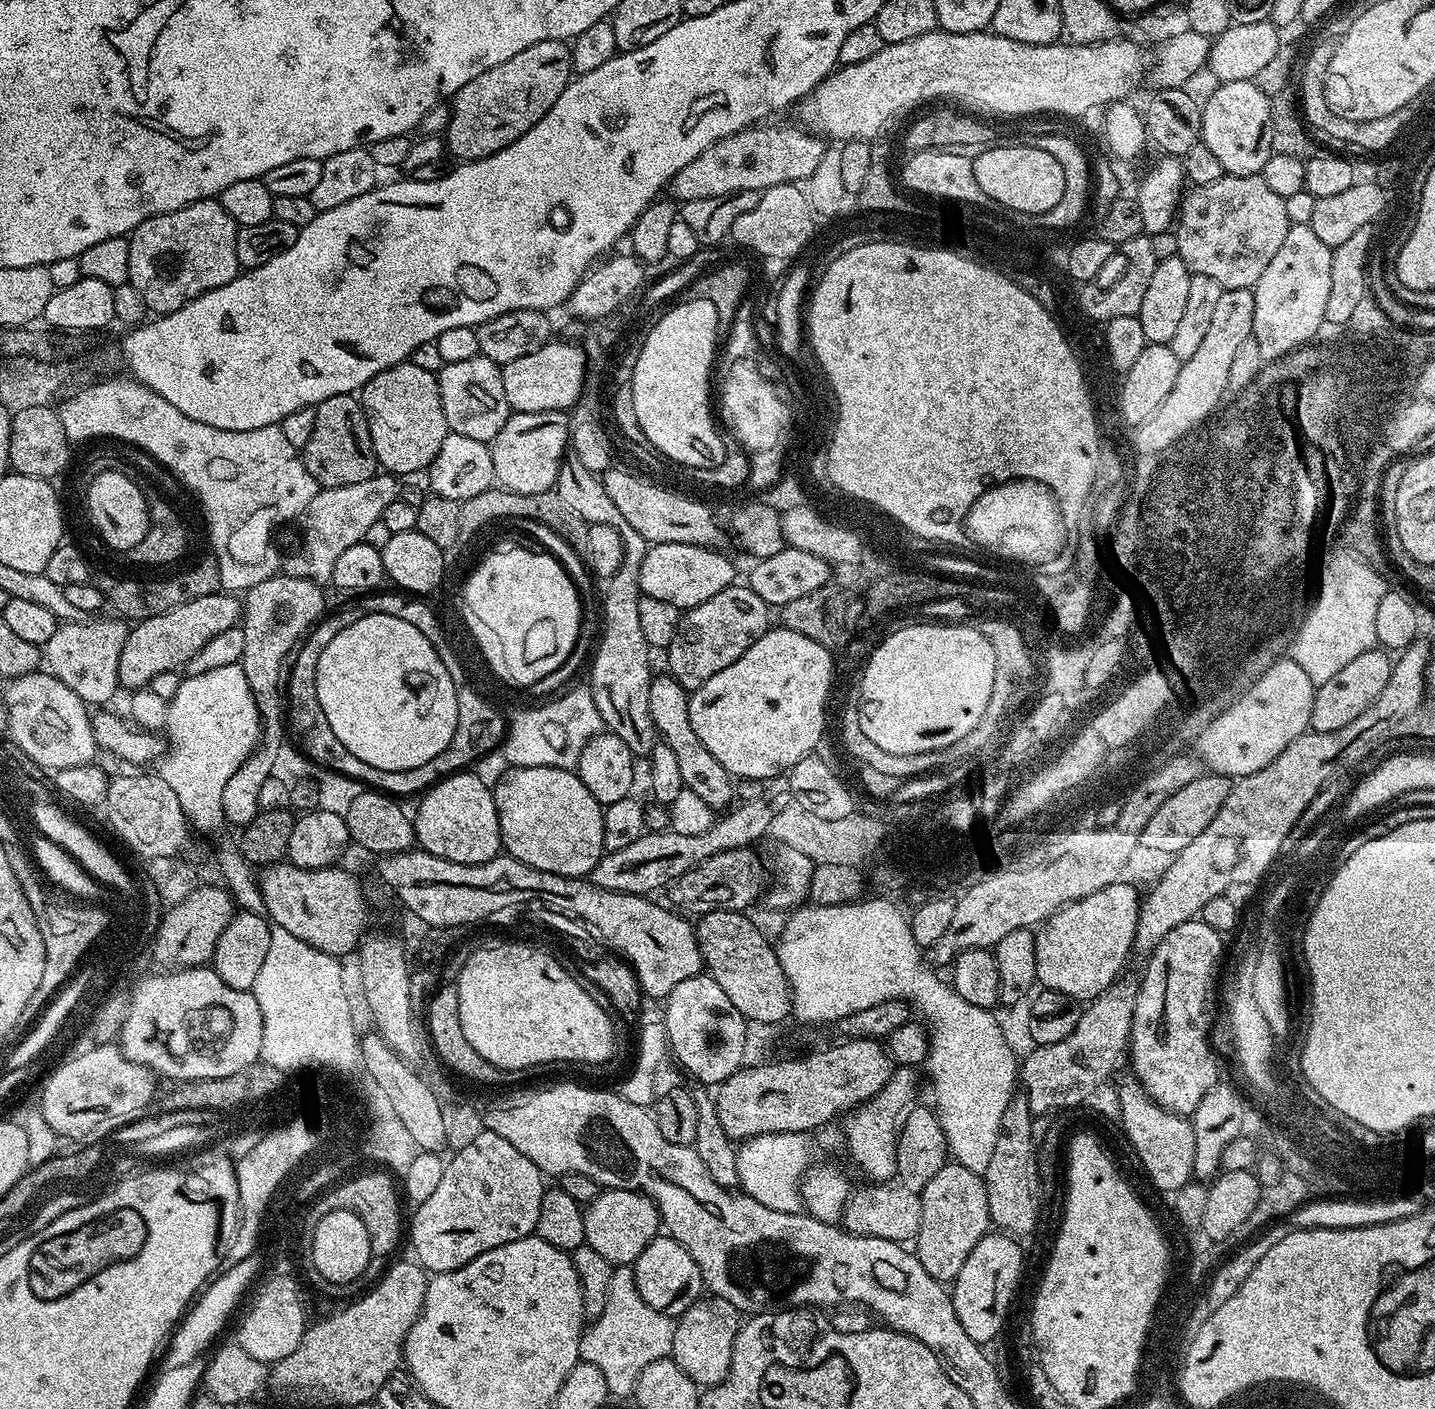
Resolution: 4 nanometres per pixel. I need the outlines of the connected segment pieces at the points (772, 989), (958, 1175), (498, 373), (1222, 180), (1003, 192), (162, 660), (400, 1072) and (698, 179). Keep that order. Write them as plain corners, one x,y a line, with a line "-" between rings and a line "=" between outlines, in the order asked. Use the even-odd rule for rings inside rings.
711,912
695,921
694,931
700,947
700,958
707,975
712,976
722,986
726,998
734,1005
734,1010
741,1012
747,1021
764,1022
779,1025
780,1020
789,1019
792,1011
792,988
788,985
786,974
776,956
773,941
764,937
764,932
744,912
735,912
732,916
713,916
=
949,1162
926,1182
926,1186
919,1193
922,1206
922,1220
918,1227
914,1241
914,1253
926,1268
926,1273
941,1282
951,1282
956,1279
958,1270
970,1258
970,1250
978,1246
978,1242
990,1231
990,1206
988,1205
988,1191
984,1185
984,1177
955,1162
=
479,355
467,362
445,364
438,374
442,414
446,414
449,432
474,438
474,442
488,444
506,426
510,409
506,402
506,386
502,386
502,368
490,358
=
1223,174
1208,185
1189,187
1174,221
1178,257
1190,273
1213,280
1224,290
1256,285
1289,227
1284,198
1270,190
1261,175
=
1016,144
1013,148
985,147
978,159
979,167
988,171
988,176
979,177
985,197
989,201
997,200
1016,212
1046,213
1049,209
1058,207
1058,200
1063,192
1063,166
1055,155
1045,150
1043,146
1023,148
=
213,590
202,598
187,600
166,614
139,621
129,631
119,662
120,688
147,689
152,679
167,671
183,669
216,635
237,627
242,620
242,600
239,595
=
368,1030
364,1037
359,1037
358,1056
362,1064
364,1060
365,1070
372,1075
371,1083
386,1094
386,1098
396,1109
398,1118
407,1124
410,1134
415,1137
415,1143
424,1150
443,1149
445,1141
440,1110
441,1097
436,1097
432,1093
431,1086
418,1073
412,1072
411,1066
408,1065
411,1063
407,1059
401,1058
387,1044
378,1042
378,1037
372,1030
=
795,123
767,124
744,128
733,136
722,138
702,150
694,162
686,162
686,166
682,166
682,170
678,170
670,181
671,199
683,202
696,198
718,198
742,190
761,193
779,184
799,185
811,181
814,170
818,170
818,164
824,157
825,141

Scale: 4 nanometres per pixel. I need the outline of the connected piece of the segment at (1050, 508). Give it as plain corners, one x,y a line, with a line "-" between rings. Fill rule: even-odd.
1022,482
1012,486
1000,486
1000,490
990,492
978,506
969,510
964,519
966,536
981,549
989,545
1000,553
1007,553
1023,560
1032,556
1053,556
1060,548
1060,536
1067,535
1067,524
1054,494
1034,482

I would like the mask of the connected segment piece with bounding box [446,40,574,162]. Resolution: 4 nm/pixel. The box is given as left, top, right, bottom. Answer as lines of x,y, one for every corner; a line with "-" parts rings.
543,40
534,46
526,46
522,54
514,54
514,58
506,58
506,62
490,66
490,70
478,74
478,78
470,78
470,82
466,82
466,86
462,86
462,90
451,97
452,113
446,133
447,151
453,152
457,161
467,162
490,158
498,154
498,150
506,150
518,142
526,130
533,128
550,110
550,106
554,106
554,102
558,102
562,90
566,90
573,76
572,50
563,40

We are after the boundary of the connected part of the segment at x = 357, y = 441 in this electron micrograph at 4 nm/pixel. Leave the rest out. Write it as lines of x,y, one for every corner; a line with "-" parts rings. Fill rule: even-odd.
338,394
315,405
315,409
314,431
302,455
306,470
310,470
317,485
320,488
354,486
354,482
366,482
377,475
374,442
370,438
370,426
359,399
352,394

